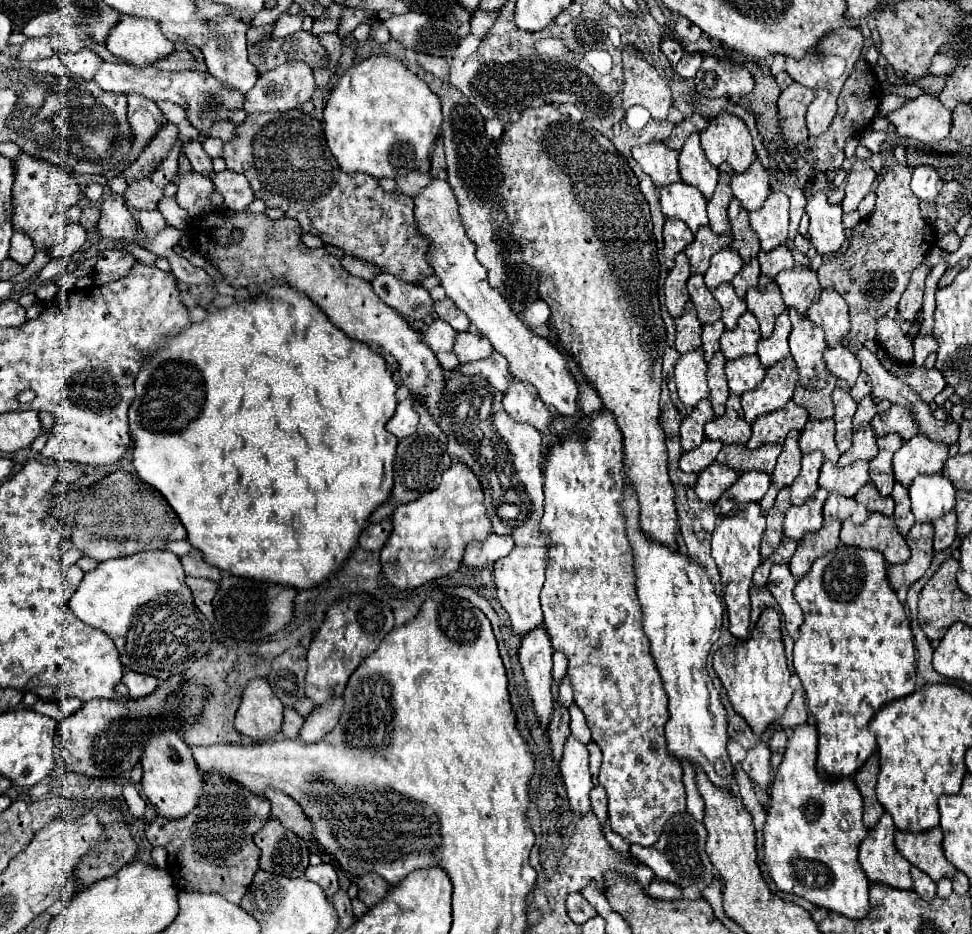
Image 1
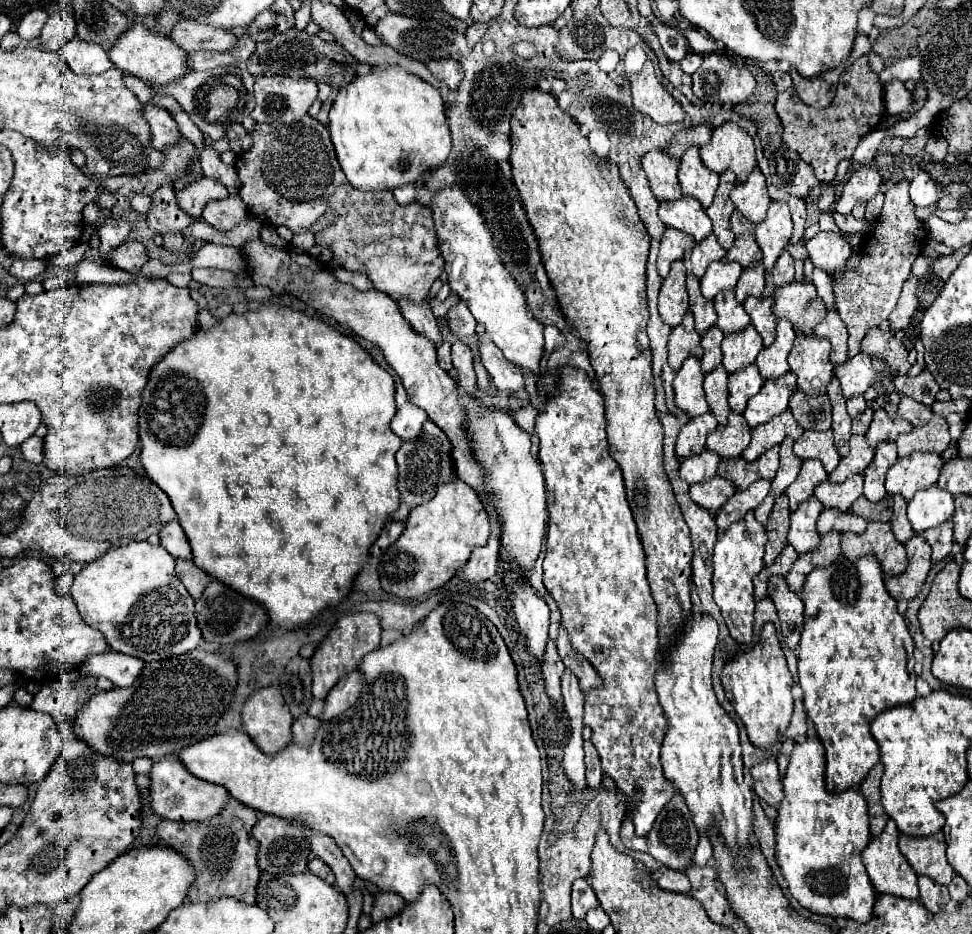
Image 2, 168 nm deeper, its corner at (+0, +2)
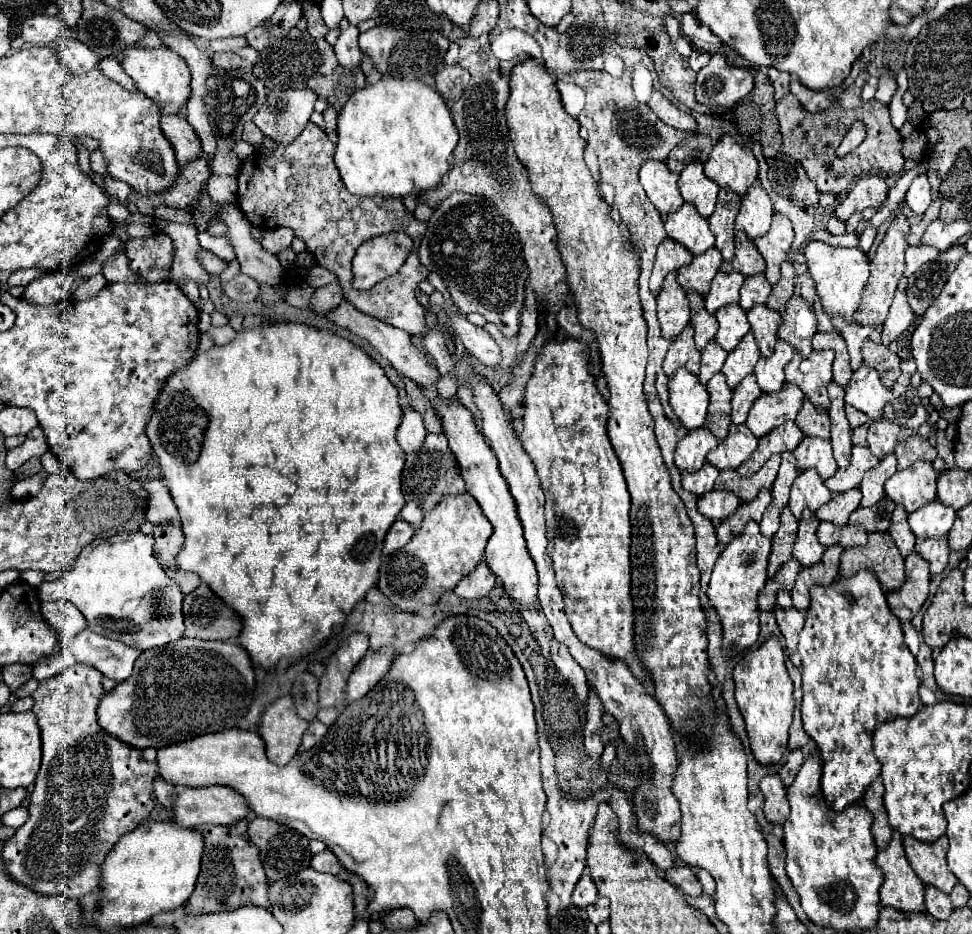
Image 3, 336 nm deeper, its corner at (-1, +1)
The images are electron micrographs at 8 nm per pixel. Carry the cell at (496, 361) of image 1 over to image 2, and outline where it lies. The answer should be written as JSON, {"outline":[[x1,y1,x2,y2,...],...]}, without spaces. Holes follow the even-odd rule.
{"outline":[[443,342,437,348,437,358,439,358,439,366,443,370,451,370,453,368,453,364,451,364,451,344,449,342]]}

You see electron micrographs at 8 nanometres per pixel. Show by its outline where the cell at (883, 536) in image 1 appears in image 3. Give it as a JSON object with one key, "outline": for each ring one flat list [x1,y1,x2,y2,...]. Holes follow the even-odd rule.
{"outline":[[868,533,864,547,848,547,842,553,840,571,852,575,858,569,870,569,876,573,884,591,896,591,904,583,904,557,896,551,890,533]]}

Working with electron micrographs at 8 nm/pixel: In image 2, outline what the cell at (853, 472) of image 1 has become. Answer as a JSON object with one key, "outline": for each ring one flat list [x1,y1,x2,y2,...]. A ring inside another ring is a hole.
{"outline":[[855,474,843,484,831,484,829,480,825,480,815,488,815,498,825,508,835,508,839,512,849,512,851,504,861,494,863,494,863,474]]}

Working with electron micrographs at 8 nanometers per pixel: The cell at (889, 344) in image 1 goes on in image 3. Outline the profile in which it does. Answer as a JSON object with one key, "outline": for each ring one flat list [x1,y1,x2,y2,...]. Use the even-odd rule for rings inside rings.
{"outline":[[866,339,862,345,862,357,868,367,872,367,880,373,884,387,890,389,896,383,896,379,900,375,900,357,896,353,892,353,886,345]]}

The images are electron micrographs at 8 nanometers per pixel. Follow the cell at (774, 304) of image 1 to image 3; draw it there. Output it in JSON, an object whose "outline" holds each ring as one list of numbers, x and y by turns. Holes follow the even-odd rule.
{"outline":[[756,305,748,311,748,321,752,325,756,343,762,351,762,357,770,357,774,351,774,343,778,339,776,331,780,327,780,313,768,309,766,305]]}

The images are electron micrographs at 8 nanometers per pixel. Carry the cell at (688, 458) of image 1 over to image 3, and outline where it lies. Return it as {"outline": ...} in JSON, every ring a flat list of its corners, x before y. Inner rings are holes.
{"outline":[[704,463,696,473,682,473,682,487,694,495,704,495,712,489,718,473,714,465]]}

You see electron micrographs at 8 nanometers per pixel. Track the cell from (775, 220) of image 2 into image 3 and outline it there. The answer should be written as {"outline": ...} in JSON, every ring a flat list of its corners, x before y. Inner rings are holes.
{"outline":[[774,213,770,231,754,241,758,251,766,259,764,275,772,285,776,285,780,279,780,263,788,259,792,239,794,239,794,231,792,231,792,223,788,223,788,217]]}

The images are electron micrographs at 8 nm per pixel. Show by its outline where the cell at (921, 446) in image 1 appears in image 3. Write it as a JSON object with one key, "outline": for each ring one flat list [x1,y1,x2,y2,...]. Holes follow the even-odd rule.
{"outline":[[930,461,914,463,904,471,896,471,884,485,886,497,894,503,902,503,908,513,920,509,928,501,936,499,936,479,938,473,934,471]]}

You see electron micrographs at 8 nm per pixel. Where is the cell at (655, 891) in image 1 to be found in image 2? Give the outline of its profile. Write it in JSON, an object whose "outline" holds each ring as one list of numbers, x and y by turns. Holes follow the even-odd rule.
{"outline":[[665,868,665,872,659,876,657,884,659,884,663,890,681,892,681,894,687,894,687,892,691,890,691,882,689,882,689,878,685,876,685,872,681,872,681,870,671,870,671,868]]}

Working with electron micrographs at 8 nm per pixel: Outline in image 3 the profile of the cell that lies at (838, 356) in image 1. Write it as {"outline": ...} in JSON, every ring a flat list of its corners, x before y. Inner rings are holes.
{"outline":[[860,365,852,373,852,379,846,387,846,403,866,413,870,419,882,419,882,411,888,403,894,401,890,389,880,383,878,371,872,371,868,365]]}

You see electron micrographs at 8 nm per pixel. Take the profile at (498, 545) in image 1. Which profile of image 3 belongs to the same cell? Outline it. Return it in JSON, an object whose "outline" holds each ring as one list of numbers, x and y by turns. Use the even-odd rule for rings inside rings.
{"outline":[[480,561,478,567,454,587,454,593,464,599,482,599,490,593,494,585,496,585,496,575,484,561]]}

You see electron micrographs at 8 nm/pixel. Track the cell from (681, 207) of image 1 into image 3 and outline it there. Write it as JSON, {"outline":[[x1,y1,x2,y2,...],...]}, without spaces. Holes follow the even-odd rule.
{"outline":[[684,203,674,213,668,213,664,223,668,237,688,247,692,255,700,255,714,247,714,235,708,227,708,221,690,203]]}

